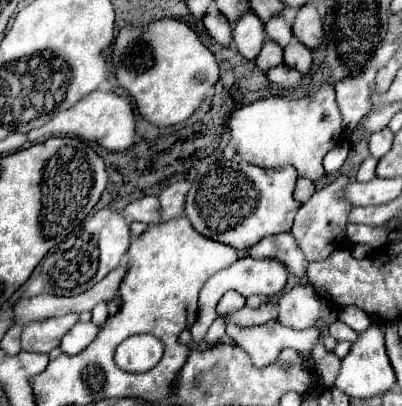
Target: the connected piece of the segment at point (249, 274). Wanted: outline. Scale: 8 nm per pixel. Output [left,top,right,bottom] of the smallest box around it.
[188,257,288,349]

